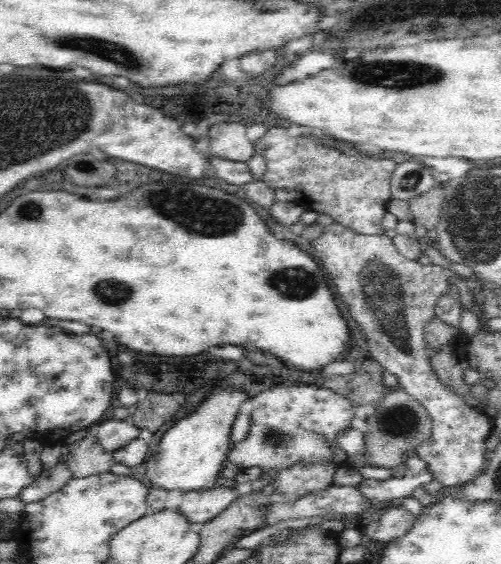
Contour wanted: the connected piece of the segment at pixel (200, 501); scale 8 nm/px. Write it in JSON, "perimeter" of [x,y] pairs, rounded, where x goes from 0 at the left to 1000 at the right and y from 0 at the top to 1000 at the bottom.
{"perimeter":[[[439,862],[425,871],[369,874],[357,888],[353,906],[381,931],[401,931],[463,895],[473,887],[471,872],[471,867]]]}

